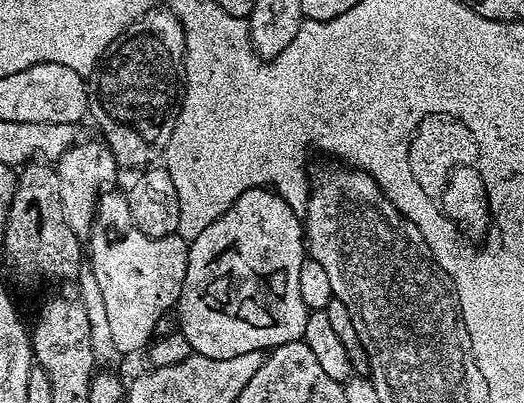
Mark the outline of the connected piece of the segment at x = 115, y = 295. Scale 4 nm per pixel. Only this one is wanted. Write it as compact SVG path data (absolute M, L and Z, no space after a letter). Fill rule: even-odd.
M116 188L109 189L100 195L96 202L96 211L94 212L94 220L92 221L92 231L86 235L86 262L92 265L92 278L96 281L96 290L100 293L100 306L104 309L104 322L108 325L108 338L112 341L112 346L120 354L136 354L148 341L153 341L156 333L156 325L160 318L165 317L169 313L168 310L177 305L180 301L180 293L184 287L186 280L186 264L188 263L189 243L181 238L179 234L171 234L170 236L162 236L161 238L151 238L146 236L136 226L132 225L132 219L128 216L128 203L125 195L116 191Z

